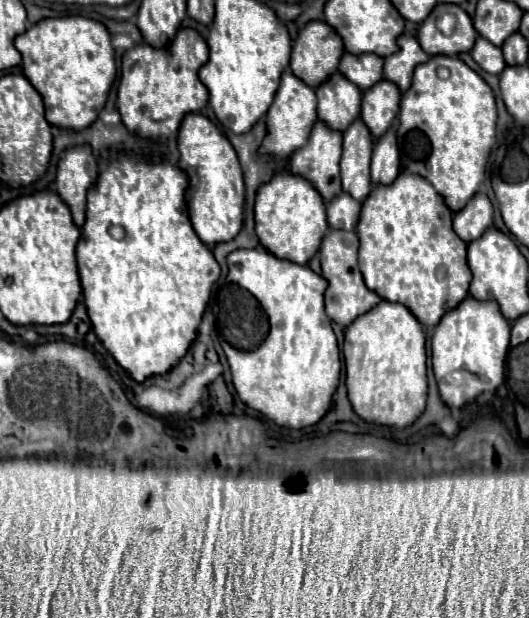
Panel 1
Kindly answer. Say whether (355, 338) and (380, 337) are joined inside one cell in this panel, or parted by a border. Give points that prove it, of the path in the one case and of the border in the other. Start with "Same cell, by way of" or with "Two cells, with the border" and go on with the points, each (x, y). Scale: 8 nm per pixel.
Same cell, by way of (367, 337)

